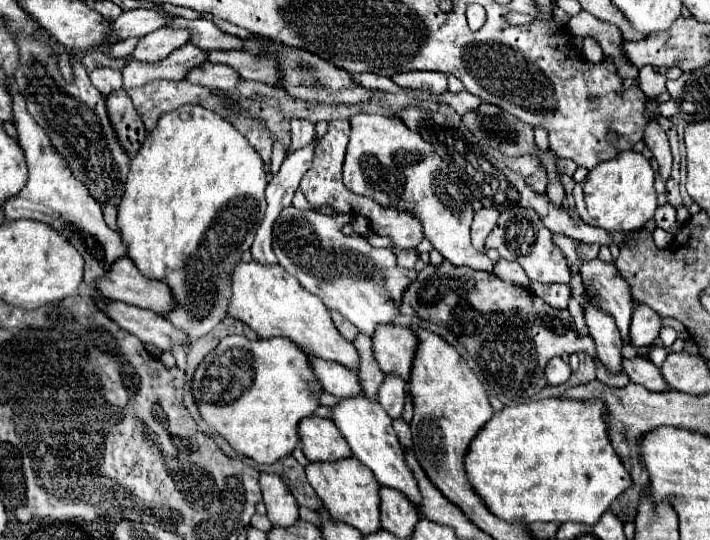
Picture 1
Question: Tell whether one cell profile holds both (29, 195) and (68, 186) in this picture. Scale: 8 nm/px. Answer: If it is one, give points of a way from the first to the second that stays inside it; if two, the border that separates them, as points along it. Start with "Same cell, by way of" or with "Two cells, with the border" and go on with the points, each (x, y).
Same cell, by way of (48, 189)

